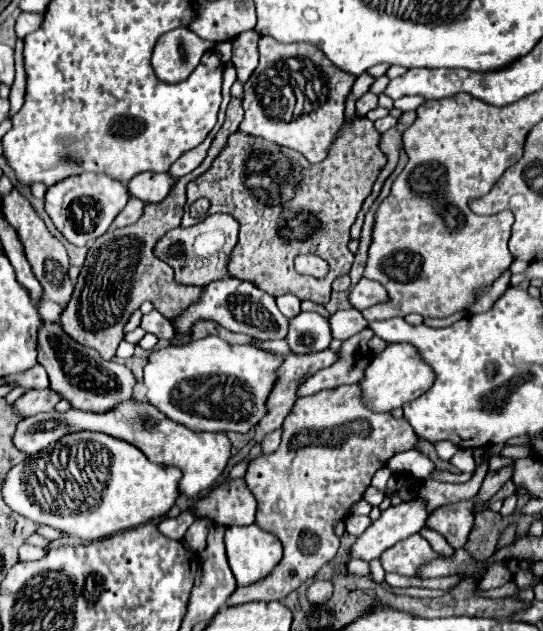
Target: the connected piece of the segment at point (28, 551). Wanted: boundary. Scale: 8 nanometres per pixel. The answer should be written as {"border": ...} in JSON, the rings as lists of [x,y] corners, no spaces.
{"border":[[[23,544],[19,548],[19,560],[39,560],[45,556],[45,548],[35,548],[29,544]]]}

